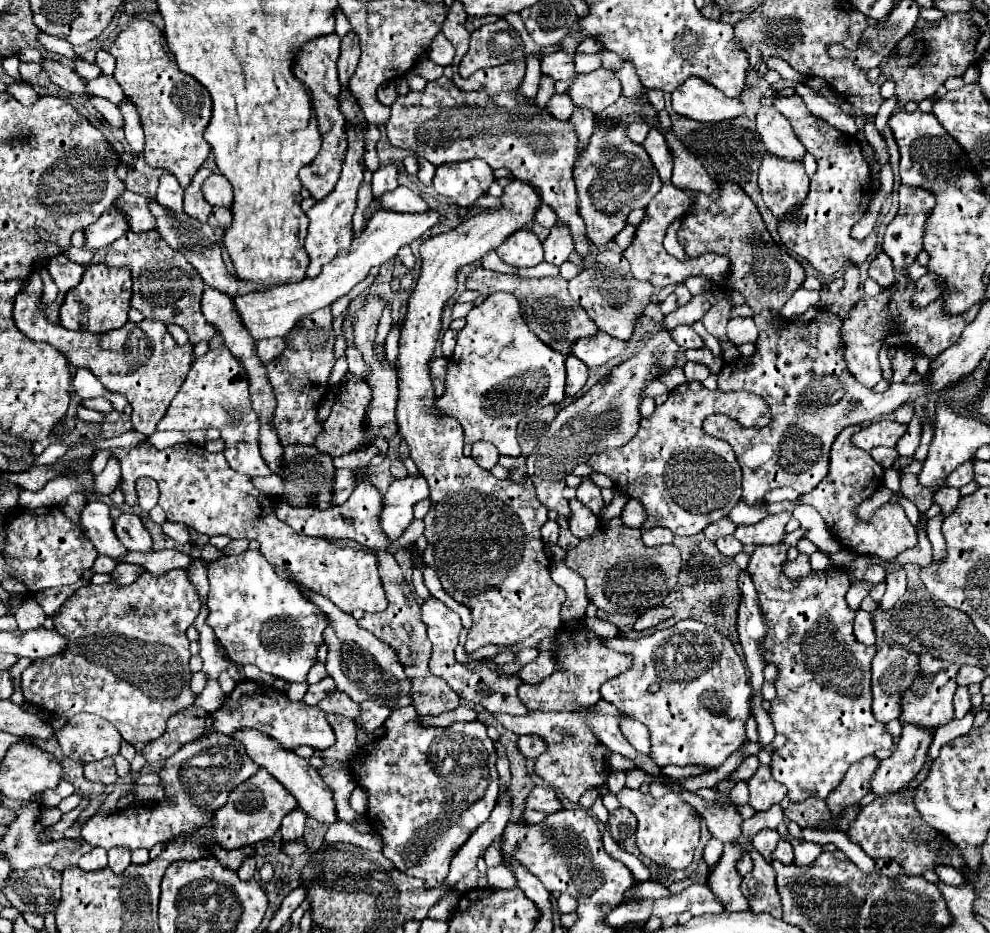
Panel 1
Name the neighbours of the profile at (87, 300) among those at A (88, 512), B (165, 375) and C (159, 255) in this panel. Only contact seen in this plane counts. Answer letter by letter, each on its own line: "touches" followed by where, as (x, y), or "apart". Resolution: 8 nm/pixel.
A: apart
B: touches (91, 332)
C: touches (129, 276)

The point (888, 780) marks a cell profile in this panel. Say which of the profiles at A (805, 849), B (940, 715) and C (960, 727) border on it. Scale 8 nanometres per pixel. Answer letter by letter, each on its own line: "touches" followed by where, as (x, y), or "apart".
A: apart
B: touches (919, 725)
C: touches (930, 744)

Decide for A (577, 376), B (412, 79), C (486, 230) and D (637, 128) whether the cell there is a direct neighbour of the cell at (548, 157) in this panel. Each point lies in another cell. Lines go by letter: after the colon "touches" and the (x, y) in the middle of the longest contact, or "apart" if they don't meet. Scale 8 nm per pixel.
A: apart
B: touches (421, 89)
C: touches (533, 186)
D: apart

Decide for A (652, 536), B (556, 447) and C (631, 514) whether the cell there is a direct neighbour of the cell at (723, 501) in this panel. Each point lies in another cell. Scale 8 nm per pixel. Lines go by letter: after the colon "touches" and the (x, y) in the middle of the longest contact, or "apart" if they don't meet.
A: touches (660, 526)
B: touches (616, 447)
C: touches (642, 507)

